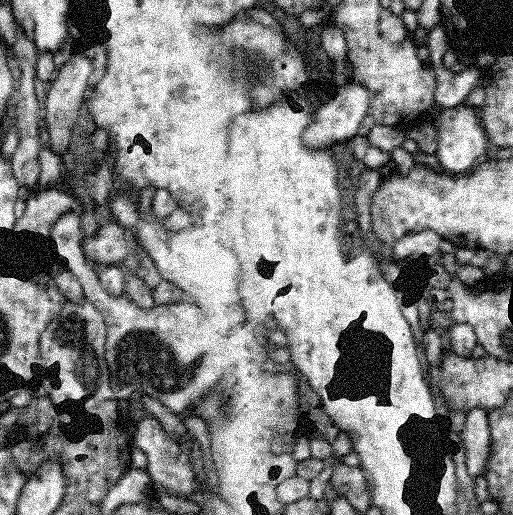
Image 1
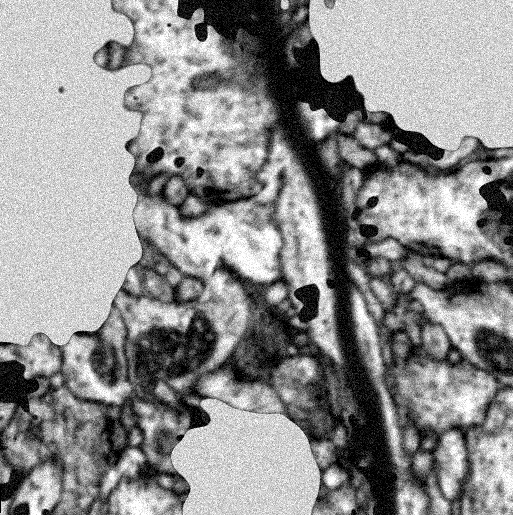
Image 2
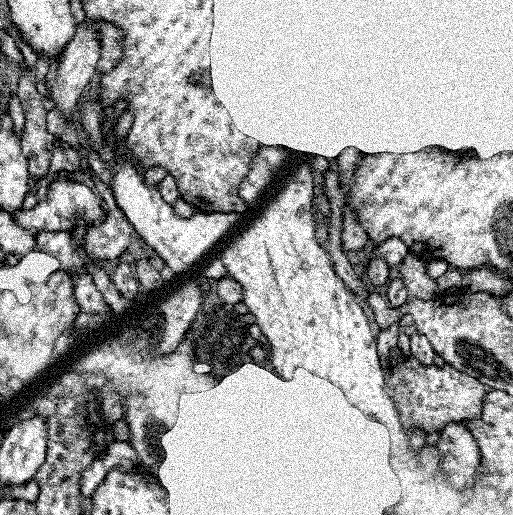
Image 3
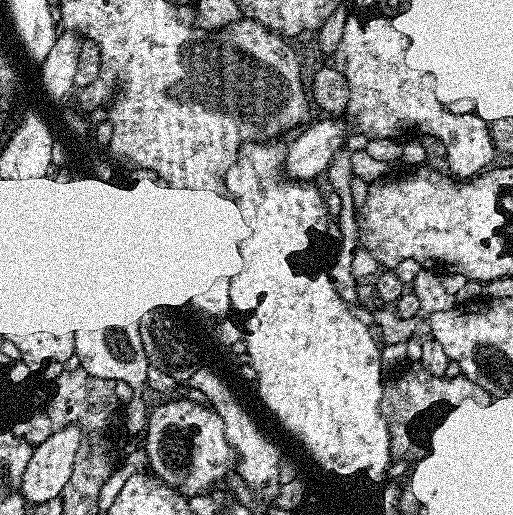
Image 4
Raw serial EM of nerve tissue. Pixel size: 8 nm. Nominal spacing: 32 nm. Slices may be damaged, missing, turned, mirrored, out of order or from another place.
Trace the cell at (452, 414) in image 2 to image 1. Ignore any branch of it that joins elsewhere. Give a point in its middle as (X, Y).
(465, 384)

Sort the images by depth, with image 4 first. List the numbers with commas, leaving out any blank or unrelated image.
4, 3, 2, 1

